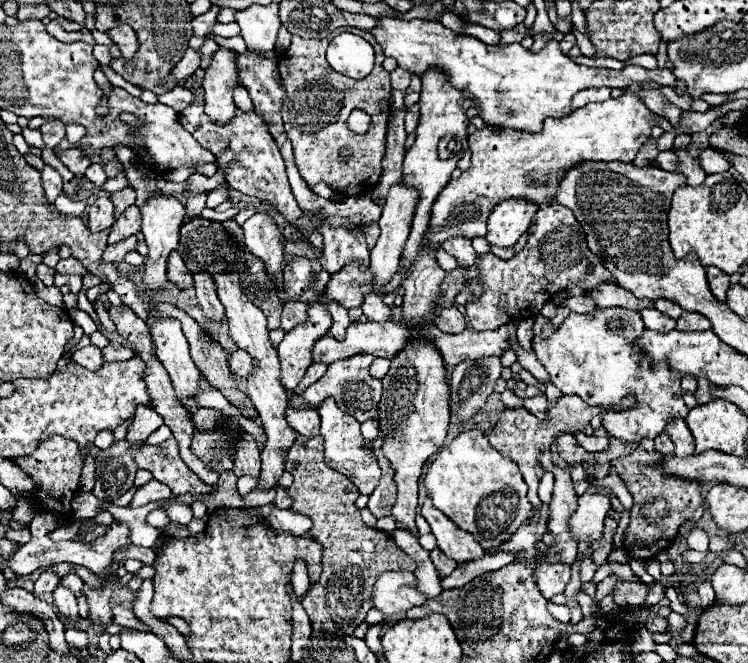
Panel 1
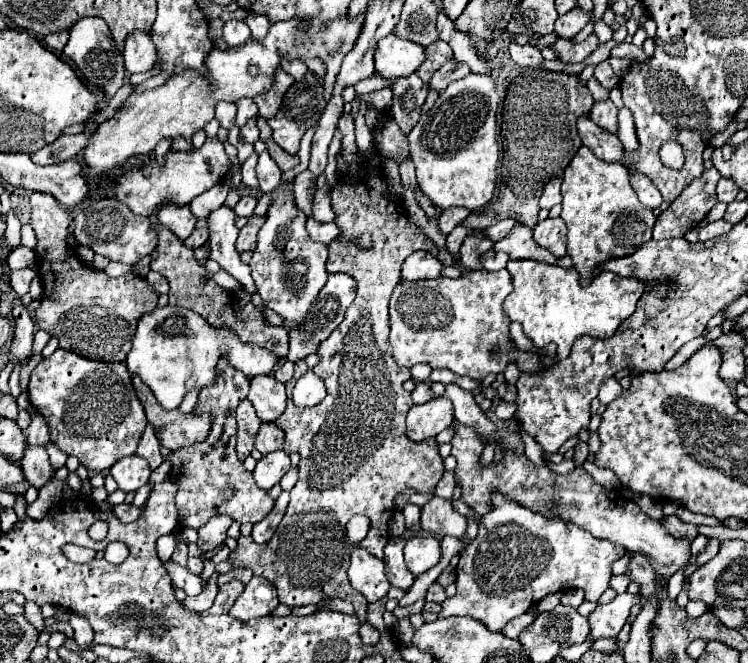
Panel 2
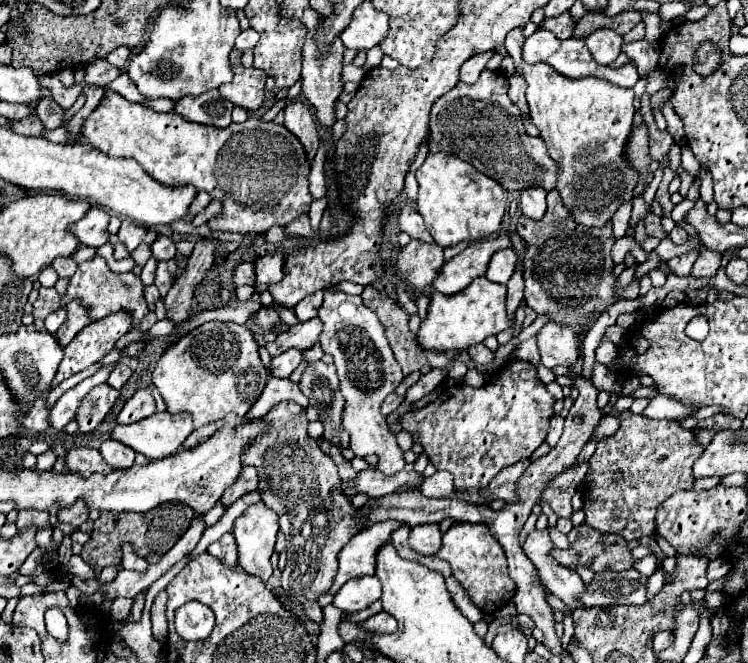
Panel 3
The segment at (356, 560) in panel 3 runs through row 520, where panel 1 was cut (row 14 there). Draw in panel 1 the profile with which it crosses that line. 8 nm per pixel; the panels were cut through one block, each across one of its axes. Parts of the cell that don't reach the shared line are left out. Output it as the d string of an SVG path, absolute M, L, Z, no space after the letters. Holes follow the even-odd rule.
M388 12L384 16L376 16L376 28L370 30L370 34L376 38L376 42L380 44L384 56L388 58L396 58L398 66L416 72L418 76L422 76L430 66L442 66L444 72L448 72L450 82L464 90L464 96L470 98L476 104L476 110L480 114L480 118L486 124L492 124L492 128L512 128L512 130L520 130L520 132L540 132L544 118L560 118L560 116L568 116L572 114L572 96L576 96L576 92L590 88L590 86L616 86L618 82L626 82L626 86L636 84L636 76L638 82L658 82L662 86L672 86L679 96L685 93L682 89L676 88L676 77L672 76L672 72L668 68L656 68L656 70L644 70L640 66L626 66L622 70L610 70L610 68L590 68L590 66L580 66L574 64L568 56L564 56L558 48L558 42L550 40L540 52L530 52L526 48L522 48L518 42L508 44L508 46L488 46L472 36L456 36L452 30L444 28L440 22L426 22L426 20L404 20L398 18L396 12Z

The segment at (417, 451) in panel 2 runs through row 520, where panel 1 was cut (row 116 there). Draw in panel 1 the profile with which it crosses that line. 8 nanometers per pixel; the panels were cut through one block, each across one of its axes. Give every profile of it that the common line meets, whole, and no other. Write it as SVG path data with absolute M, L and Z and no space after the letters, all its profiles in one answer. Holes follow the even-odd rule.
M345 26L332 32L328 38L322 40L304 40L294 36L292 44L282 52L278 60L278 80L288 88L288 96L284 98L282 108L282 120L286 134L294 146L294 160L300 170L300 176L306 180L306 184L312 188L318 182L328 182L334 192L346 194L346 196L358 196L364 192L370 192L380 174L382 174L382 158L386 150L386 122L390 114L390 72L382 68L384 54L376 40L366 31ZM350 32L363 37L372 44L375 52L374 70L362 78L352 80L344 74L334 72L326 62L326 46L328 41L336 35ZM352 110L364 110L370 114L372 124L366 134L354 134L348 130L346 120ZM340 148L350 148L354 154L348 162L338 160Z

